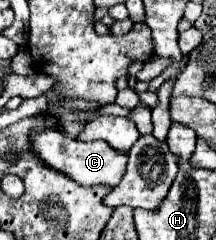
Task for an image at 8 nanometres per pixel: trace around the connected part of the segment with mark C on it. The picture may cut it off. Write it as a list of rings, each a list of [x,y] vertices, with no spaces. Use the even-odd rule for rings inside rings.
[[[44,130],[44,132],[34,132],[32,134],[32,150],[48,164],[50,168],[58,168],[60,172],[66,172],[72,180],[78,184],[94,186],[94,184],[106,184],[106,186],[118,186],[124,172],[126,172],[126,162],[128,162],[128,152],[118,152],[110,148],[104,140],[96,142],[80,142],[80,140],[70,140],[58,130]]]

